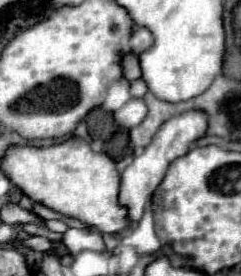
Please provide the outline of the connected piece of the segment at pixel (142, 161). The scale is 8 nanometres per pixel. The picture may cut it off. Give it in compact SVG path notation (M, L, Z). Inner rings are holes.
M188 110L182 112L178 116L172 116L170 120L166 120L160 130L156 132L156 136L152 138L152 142L146 146L146 150L136 156L132 160L132 164L122 172L122 182L120 182L120 204L128 208L128 218L132 222L140 220L144 214L144 206L146 202L152 198L154 190L158 188L158 184L162 182L162 176L166 174L166 168L172 160L176 160L178 156L184 156L186 152L190 152L192 144L206 136L206 128L208 128L208 114L202 110Z

